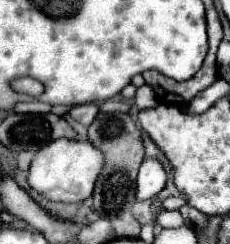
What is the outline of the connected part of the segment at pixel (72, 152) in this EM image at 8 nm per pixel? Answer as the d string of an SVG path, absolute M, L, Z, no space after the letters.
M57 139L35 153L35 159L31 161L27 173L27 183L31 185L31 189L35 189L49 201L79 203L91 195L95 179L99 177L101 169L103 169L103 153L95 149L89 141Z

